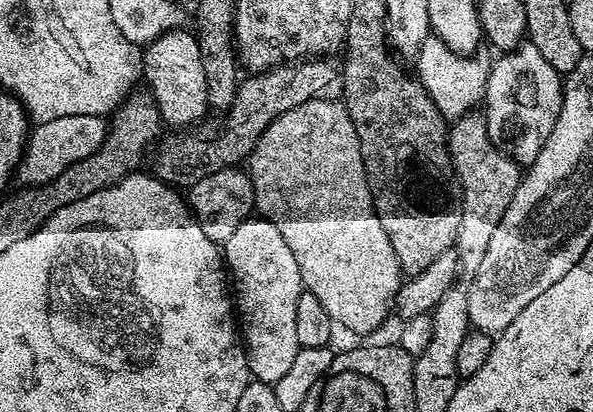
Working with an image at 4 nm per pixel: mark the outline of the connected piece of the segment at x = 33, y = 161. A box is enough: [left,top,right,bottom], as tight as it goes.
[16,115,108,187]

